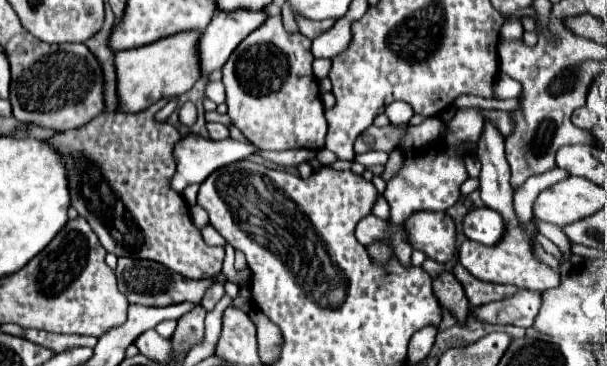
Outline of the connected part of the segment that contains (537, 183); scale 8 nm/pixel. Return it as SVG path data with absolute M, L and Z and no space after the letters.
M553 168L551 172L545 172L545 174L539 174L539 176L531 176L527 178L519 188L513 190L513 200L515 200L515 212L519 216L521 222L529 222L533 216L529 214L529 208L533 206L535 202L535 196L539 192L543 192L543 188L549 188L551 184L567 178L569 174L559 170L559 168Z

